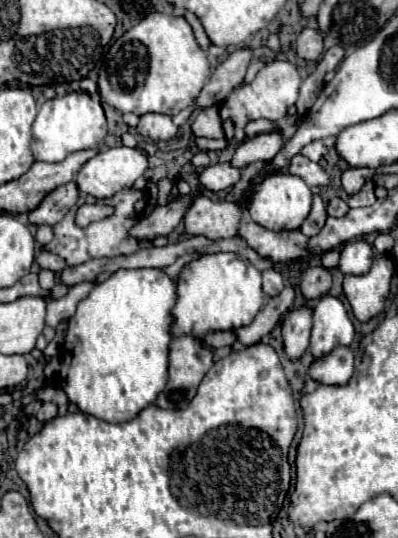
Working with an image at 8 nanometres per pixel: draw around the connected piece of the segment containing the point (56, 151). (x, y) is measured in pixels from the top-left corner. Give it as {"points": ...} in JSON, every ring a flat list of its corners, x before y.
{"points":[[71,92,45,100,33,122,33,142,31,150,35,160,41,162,61,162,71,152,97,148,107,136,107,120,101,108,100,98,87,92]]}

